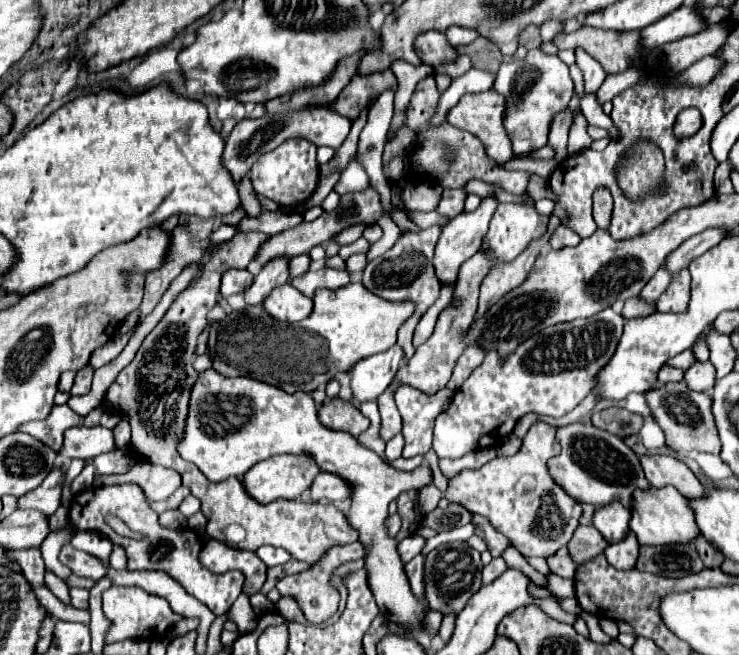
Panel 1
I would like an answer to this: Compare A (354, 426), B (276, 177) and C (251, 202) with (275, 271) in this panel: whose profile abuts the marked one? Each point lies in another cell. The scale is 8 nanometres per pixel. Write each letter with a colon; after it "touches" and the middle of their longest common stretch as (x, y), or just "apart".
A: apart
B: apart
C: apart

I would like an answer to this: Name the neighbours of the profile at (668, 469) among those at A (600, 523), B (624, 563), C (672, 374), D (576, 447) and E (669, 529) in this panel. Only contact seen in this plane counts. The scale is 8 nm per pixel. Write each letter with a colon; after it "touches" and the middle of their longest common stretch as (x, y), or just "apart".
A: apart
B: apart
C: apart
D: touches (643, 471)
E: touches (674, 487)

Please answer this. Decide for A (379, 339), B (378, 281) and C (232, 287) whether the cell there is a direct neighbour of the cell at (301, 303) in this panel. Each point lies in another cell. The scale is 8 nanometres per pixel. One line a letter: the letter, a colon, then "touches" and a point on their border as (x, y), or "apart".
A: touches (288, 322)
B: apart
C: apart

